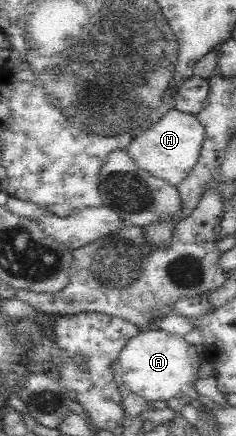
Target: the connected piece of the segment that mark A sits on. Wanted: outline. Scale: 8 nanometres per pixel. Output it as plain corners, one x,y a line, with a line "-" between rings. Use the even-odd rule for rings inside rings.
160,328
141,329
118,354
123,370
123,382
133,394
137,394
150,403
156,400
169,400
178,397
181,389
193,380
196,371
193,366
196,358
184,337
169,333

